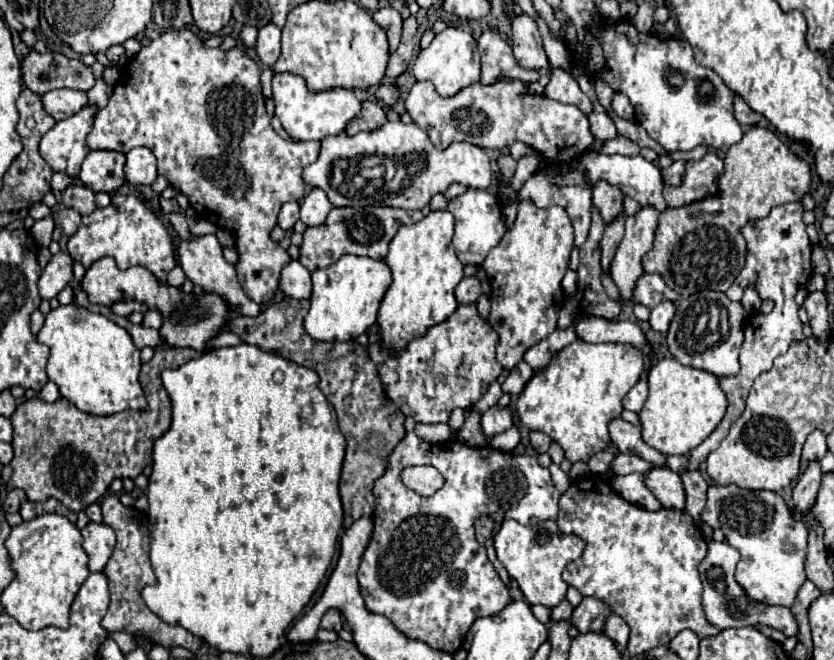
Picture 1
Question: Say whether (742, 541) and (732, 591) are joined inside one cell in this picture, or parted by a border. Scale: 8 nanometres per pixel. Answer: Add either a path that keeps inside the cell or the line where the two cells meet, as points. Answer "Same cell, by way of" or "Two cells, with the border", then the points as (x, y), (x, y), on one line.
Two cells, with the border (726, 540), (731, 547), (737, 549), (740, 553), (740, 559), (734, 574), (737, 583), (743, 587), (751, 599), (759, 600), (769, 606)

